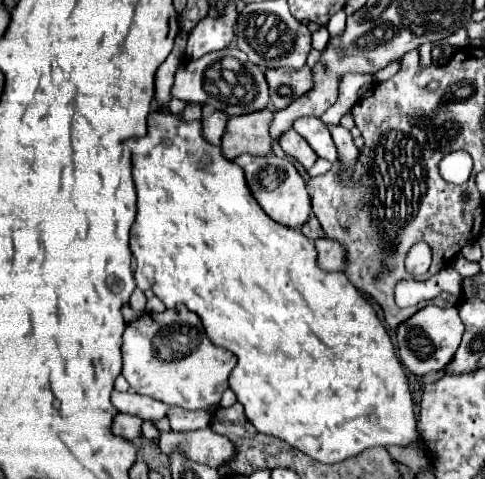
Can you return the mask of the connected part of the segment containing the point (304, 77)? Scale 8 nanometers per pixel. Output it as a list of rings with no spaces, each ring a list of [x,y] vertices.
[[[285,67],[267,69],[265,79],[271,91],[271,105],[275,109],[285,109],[289,103],[293,103],[297,97],[301,97],[313,87],[309,67],[301,67],[299,71]]]

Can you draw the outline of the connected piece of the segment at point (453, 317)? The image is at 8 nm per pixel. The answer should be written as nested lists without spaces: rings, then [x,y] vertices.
[[[427,305],[419,309],[411,319],[403,321],[395,329],[397,335],[397,345],[399,345],[399,357],[403,365],[413,373],[413,375],[425,375],[431,371],[443,371],[447,363],[453,359],[461,335],[463,335],[463,323],[457,315],[457,307],[437,307],[437,305]]]

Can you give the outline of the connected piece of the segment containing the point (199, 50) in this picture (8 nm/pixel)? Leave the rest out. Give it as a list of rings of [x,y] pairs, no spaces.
[[[229,7],[219,17],[205,17],[197,23],[197,27],[191,31],[186,45],[186,55],[190,59],[198,59],[209,51],[225,49],[227,43],[231,43],[237,21],[237,11]]]

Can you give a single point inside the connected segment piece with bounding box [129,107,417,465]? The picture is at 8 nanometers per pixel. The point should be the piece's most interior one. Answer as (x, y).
(315, 367)

